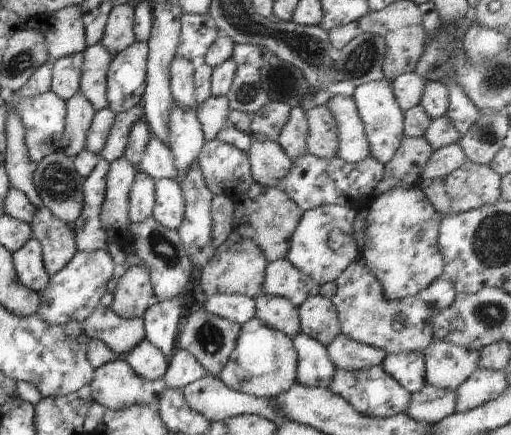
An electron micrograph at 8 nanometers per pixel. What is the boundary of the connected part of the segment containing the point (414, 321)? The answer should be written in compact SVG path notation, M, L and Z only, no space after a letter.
M358 257L335 281L337 290L330 298L338 314L341 333L347 338L383 349L387 355L402 352L422 352L433 342L431 306L419 295L388 299L377 277L369 270L364 258Z

